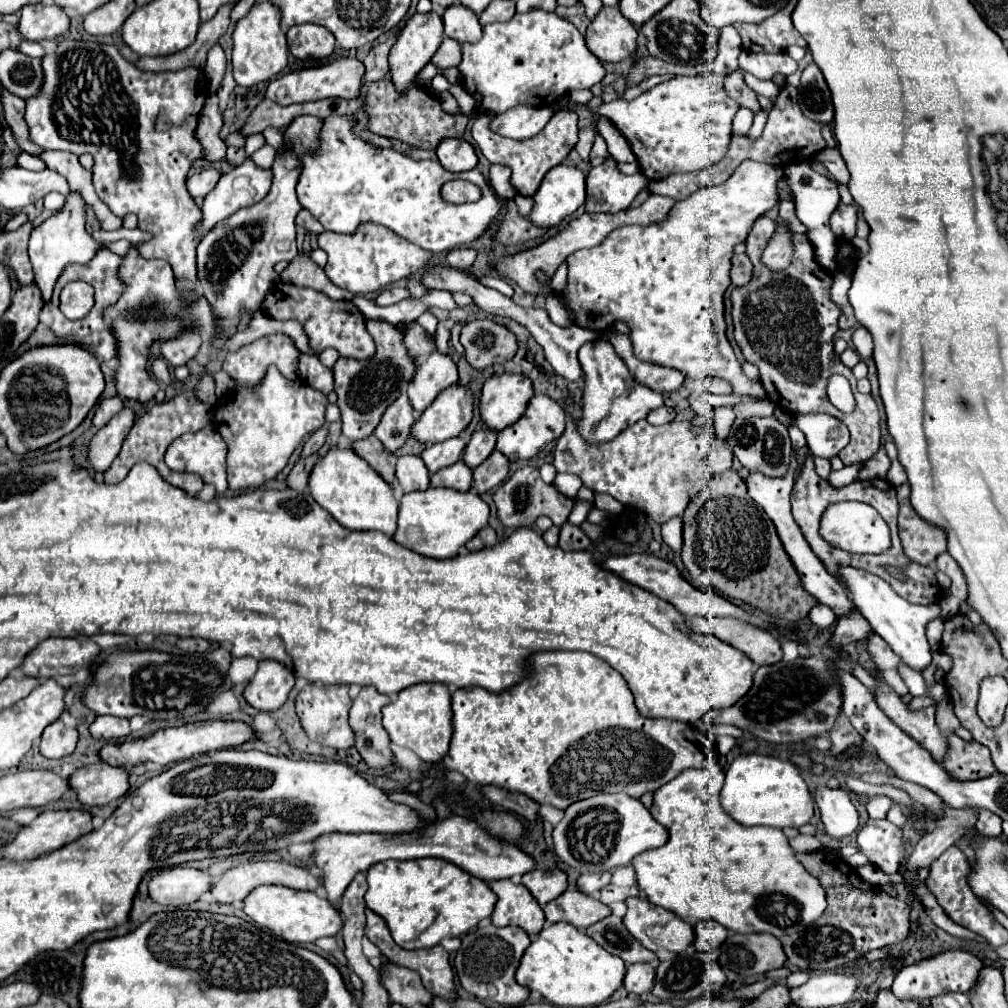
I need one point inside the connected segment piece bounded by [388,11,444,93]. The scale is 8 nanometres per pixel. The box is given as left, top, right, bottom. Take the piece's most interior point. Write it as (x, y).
(423, 34)

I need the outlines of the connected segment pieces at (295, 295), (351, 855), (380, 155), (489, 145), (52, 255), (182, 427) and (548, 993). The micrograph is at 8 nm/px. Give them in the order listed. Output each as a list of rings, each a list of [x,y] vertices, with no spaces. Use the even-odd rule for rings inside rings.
[[[280,283],[274,285],[264,299],[262,305],[264,315],[278,319],[278,321],[288,321],[296,319],[302,323],[304,333],[308,335],[308,345],[314,351],[314,355],[322,353],[324,349],[332,347],[336,349],[342,357],[354,357],[354,359],[368,359],[374,355],[374,341],[370,333],[366,331],[366,319],[360,313],[360,309],[352,301],[334,301],[326,297],[324,293],[306,289],[306,287],[296,287],[292,283]]]
[[[452,815],[444,821],[432,823],[428,829],[422,829],[418,833],[402,833],[402,835],[382,835],[382,833],[328,833],[320,835],[312,841],[312,853],[310,859],[316,867],[322,869],[322,887],[326,891],[328,901],[336,911],[338,899],[344,895],[346,887],[350,885],[352,877],[356,873],[368,871],[374,863],[386,861],[386,859],[422,859],[422,857],[438,857],[452,861],[466,873],[480,877],[484,881],[492,879],[510,879],[514,875],[524,875],[536,867],[536,861],[526,855],[516,845],[500,845],[496,837],[488,837],[476,821],[470,817]]]
[[[340,115],[326,117],[318,135],[318,149],[304,153],[300,157],[302,171],[296,185],[298,201],[304,209],[312,213],[314,219],[318,219],[324,225],[324,229],[334,233],[352,233],[360,223],[374,221],[386,225],[396,235],[422,249],[428,249],[432,253],[442,253],[458,245],[468,245],[474,239],[478,239],[492,223],[492,219],[500,213],[500,197],[490,191],[488,181],[482,177],[478,169],[464,171],[464,173],[450,173],[438,161],[414,161],[408,155],[402,155],[394,149],[376,149],[374,145],[362,141],[354,133],[356,123],[358,123],[356,117],[340,117]],[[452,179],[464,179],[478,185],[482,197],[476,203],[462,203],[462,205],[446,203],[440,195],[440,189],[446,181]]]
[[[556,111],[554,117],[548,121],[548,125],[532,139],[526,141],[514,141],[508,137],[500,137],[492,131],[488,131],[488,125],[494,117],[488,113],[480,113],[478,119],[474,121],[472,127],[472,137],[478,143],[478,147],[482,149],[482,153],[486,153],[486,159],[492,163],[500,163],[500,165],[508,165],[512,169],[512,185],[520,195],[534,195],[536,189],[540,187],[544,175],[560,165],[568,153],[574,149],[574,145],[578,143],[578,115],[572,111]]]
[[[70,193],[66,197],[64,207],[60,209],[60,213],[48,217],[42,225],[34,227],[32,235],[30,235],[30,243],[28,243],[28,255],[32,261],[32,269],[34,269],[34,281],[42,293],[42,301],[44,305],[48,305],[50,297],[52,297],[52,289],[60,277],[60,273],[72,265],[72,263],[88,263],[96,251],[100,251],[103,247],[108,248],[113,253],[124,256],[131,246],[131,243],[125,239],[112,242],[110,245],[102,245],[96,243],[90,235],[82,235],[82,227],[84,227],[84,209],[86,203],[78,193]]]
[[[194,391],[174,395],[170,401],[164,401],[164,403],[156,403],[130,429],[130,433],[128,433],[124,445],[122,445],[122,453],[114,459],[110,469],[104,473],[104,483],[120,483],[128,475],[128,471],[132,469],[134,463],[146,461],[146,463],[150,463],[152,467],[158,469],[158,473],[164,481],[182,489],[186,495],[196,497],[200,493],[200,489],[204,487],[204,481],[198,475],[180,475],[180,473],[168,469],[164,465],[164,453],[174,439],[178,439],[180,435],[190,433],[190,431],[200,431],[208,423],[210,423],[210,405],[204,405],[204,401],[200,401],[194,395]]]
[[[554,923],[544,927],[528,945],[516,971],[516,981],[528,989],[540,991],[558,1007],[594,1007],[606,1001],[622,985],[624,973],[624,961],[604,951],[584,931],[578,931],[568,923]]]

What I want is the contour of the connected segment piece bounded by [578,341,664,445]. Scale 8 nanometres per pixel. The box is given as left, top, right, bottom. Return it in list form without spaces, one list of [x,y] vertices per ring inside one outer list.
[[[588,341],[580,347],[578,361],[584,373],[584,387],[582,387],[582,417],[578,421],[580,435],[590,441],[592,445],[608,443],[618,437],[626,427],[634,425],[640,419],[660,407],[664,403],[662,395],[636,383],[624,365],[624,361],[616,355],[614,347],[604,341]]]

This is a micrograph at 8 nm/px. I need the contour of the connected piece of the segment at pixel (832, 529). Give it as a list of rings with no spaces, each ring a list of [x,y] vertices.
[[[834,503],[830,505],[820,519],[820,535],[832,547],[850,551],[850,553],[882,553],[890,547],[890,529],[880,513],[866,503]]]

